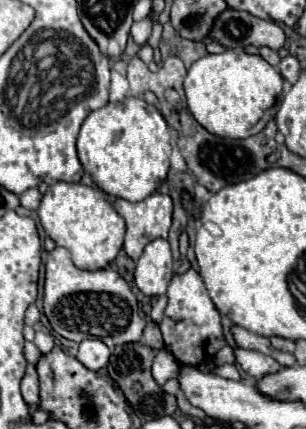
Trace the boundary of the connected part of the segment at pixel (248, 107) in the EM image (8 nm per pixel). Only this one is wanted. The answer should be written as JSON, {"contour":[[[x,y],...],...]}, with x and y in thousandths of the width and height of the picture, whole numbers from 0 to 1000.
{"contour":[[[739,117],[641,140],[601,186],[614,256],[686,312],[719,322],[810,322],[882,280],[876,256],[922,219],[922,177],[856,131]]]}

